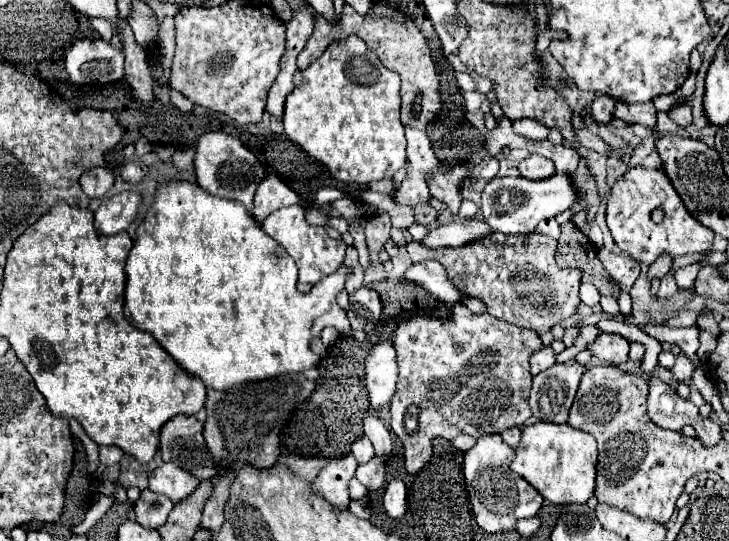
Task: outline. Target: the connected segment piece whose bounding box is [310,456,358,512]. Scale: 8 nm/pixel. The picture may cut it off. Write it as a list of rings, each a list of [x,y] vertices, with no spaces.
[[[346,456],[340,460],[332,460],[326,468],[320,470],[320,474],[310,482],[312,490],[328,500],[332,508],[344,512],[350,506],[350,496],[348,496],[348,482],[356,472],[356,460],[354,456]]]

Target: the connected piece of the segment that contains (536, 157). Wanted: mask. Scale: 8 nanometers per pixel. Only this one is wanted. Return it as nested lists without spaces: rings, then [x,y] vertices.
[[[530,154],[528,158],[524,158],[520,164],[518,164],[518,170],[524,178],[528,180],[540,180],[540,178],[548,178],[552,176],[556,170],[554,170],[554,164],[552,160],[540,156],[540,154]]]

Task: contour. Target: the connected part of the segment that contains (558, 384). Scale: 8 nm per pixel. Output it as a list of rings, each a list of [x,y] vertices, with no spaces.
[[[568,360],[536,374],[530,390],[530,410],[534,420],[552,424],[568,422],[568,412],[582,372],[584,366],[580,366],[576,360]]]

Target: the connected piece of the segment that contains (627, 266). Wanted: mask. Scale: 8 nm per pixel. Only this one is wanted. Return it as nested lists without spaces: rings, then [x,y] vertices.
[[[600,248],[600,250],[598,250],[598,258],[602,260],[604,268],[608,270],[608,274],[610,274],[612,278],[616,278],[626,290],[632,288],[634,280],[636,280],[638,274],[640,274],[640,266],[638,266],[636,260],[632,260],[630,256],[624,256],[624,254],[616,256],[616,254],[608,252],[606,248]]]

